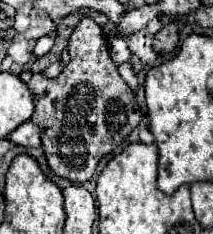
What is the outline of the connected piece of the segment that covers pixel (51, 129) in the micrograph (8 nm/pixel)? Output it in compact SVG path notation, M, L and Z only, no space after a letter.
M86 17L78 23L68 51L70 63L56 79L46 79L42 73L32 75L28 83L36 105L32 121L40 129L42 149L52 173L72 183L86 183L92 179L100 159L120 147L138 127L142 115L132 89L124 83L110 57L108 39L94 19Z

